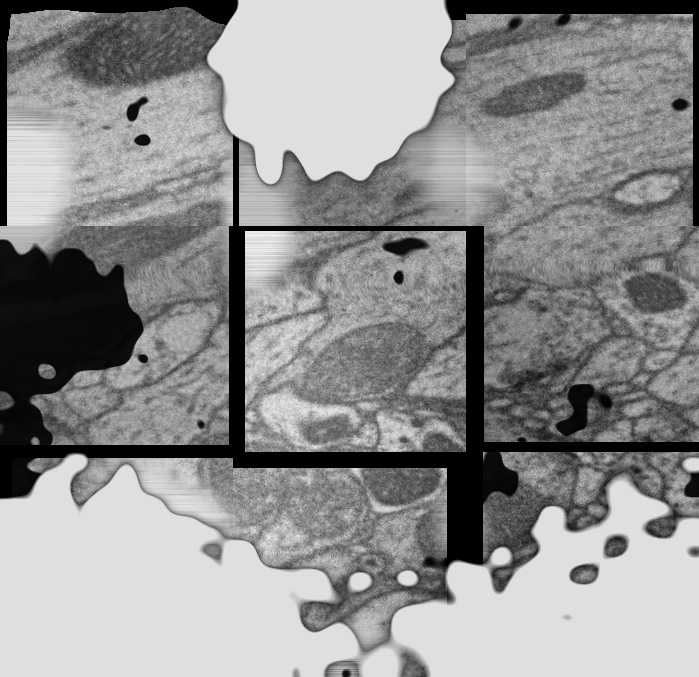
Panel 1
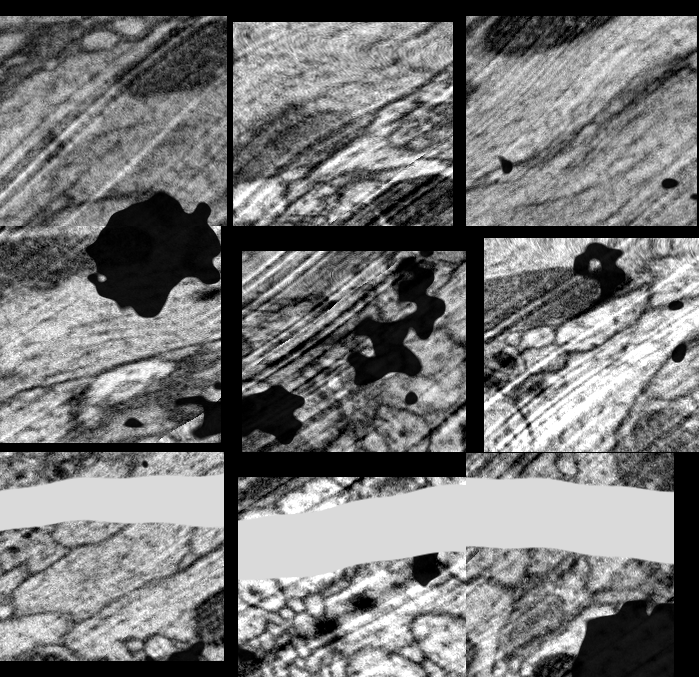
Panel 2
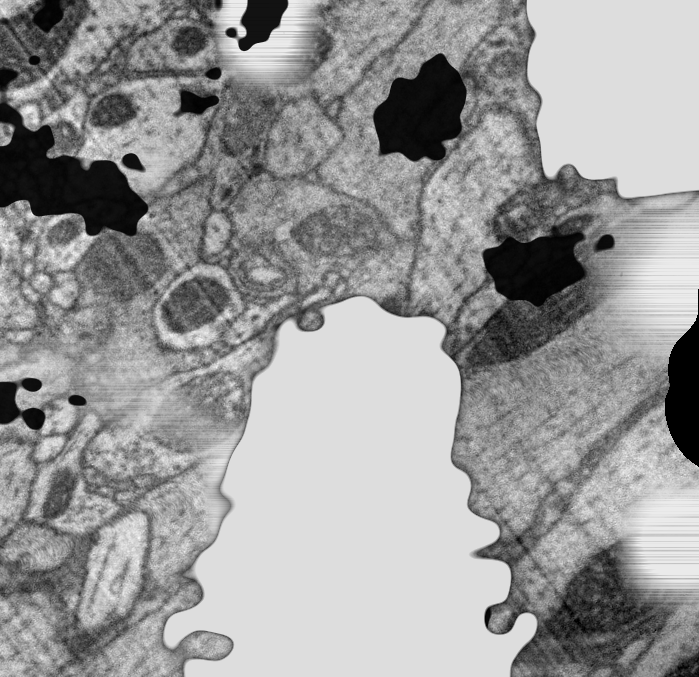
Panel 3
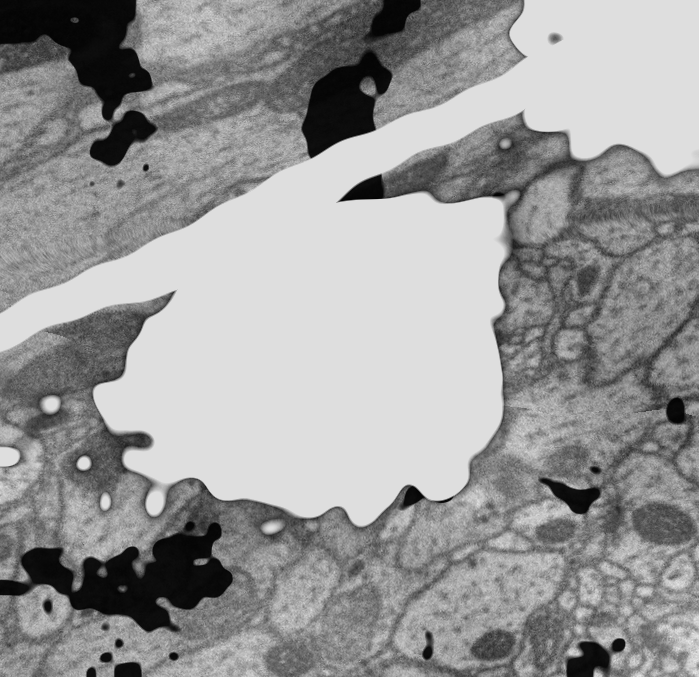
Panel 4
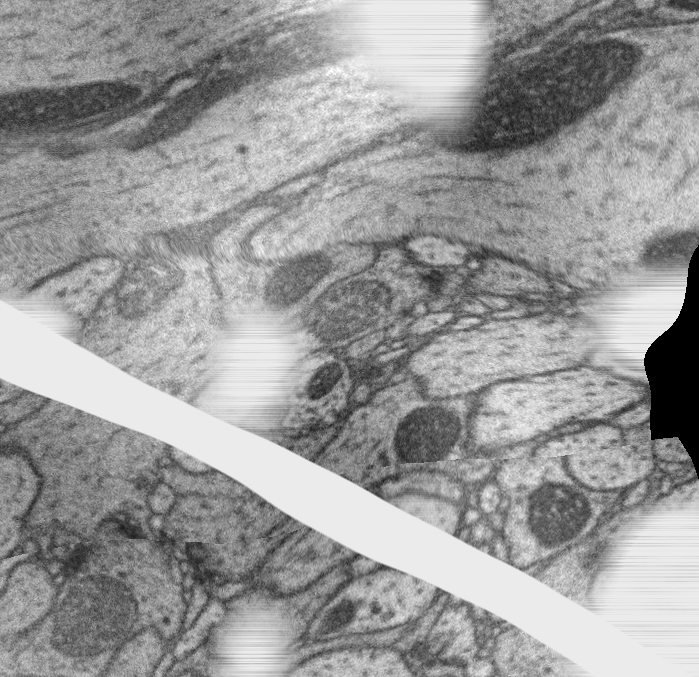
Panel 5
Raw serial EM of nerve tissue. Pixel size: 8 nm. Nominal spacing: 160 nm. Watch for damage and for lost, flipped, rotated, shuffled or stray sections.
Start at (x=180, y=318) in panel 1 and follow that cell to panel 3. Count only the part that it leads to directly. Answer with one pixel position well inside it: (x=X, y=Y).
(x=476, y=309)

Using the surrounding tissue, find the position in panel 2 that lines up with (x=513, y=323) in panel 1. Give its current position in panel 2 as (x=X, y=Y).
(x=256, y=326)

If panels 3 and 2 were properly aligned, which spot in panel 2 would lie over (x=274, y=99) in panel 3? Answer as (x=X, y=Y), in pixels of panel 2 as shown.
(x=489, y=641)

